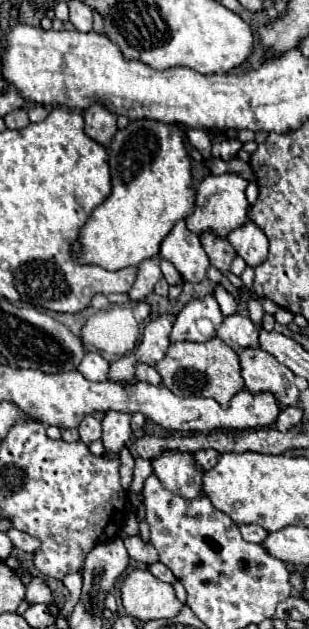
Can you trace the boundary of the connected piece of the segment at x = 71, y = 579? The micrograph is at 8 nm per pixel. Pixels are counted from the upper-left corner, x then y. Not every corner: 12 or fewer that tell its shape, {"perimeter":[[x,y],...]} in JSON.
{"perimeter":[[81,573],[67,574],[62,582],[72,588],[69,605],[81,597]]}

